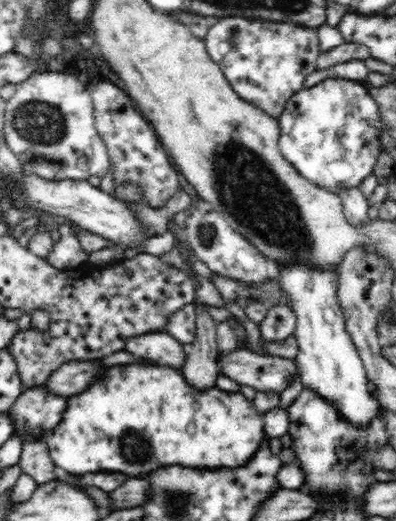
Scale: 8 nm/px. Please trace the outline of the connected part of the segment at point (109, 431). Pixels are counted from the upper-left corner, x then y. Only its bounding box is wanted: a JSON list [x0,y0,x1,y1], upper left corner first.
[45,363,265,478]

